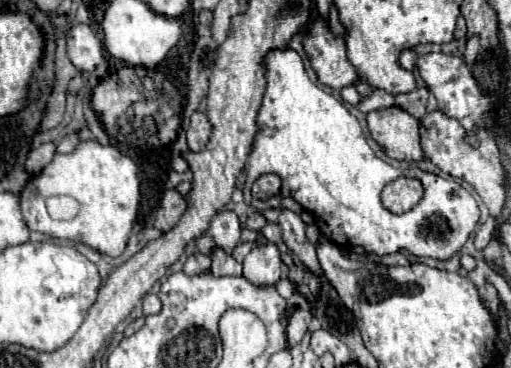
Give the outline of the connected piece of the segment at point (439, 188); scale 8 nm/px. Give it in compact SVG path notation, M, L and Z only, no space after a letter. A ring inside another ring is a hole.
M270 50L264 58L264 66L266 92L256 116L258 132L254 136L254 146L246 162L246 204L256 208L250 186L260 174L272 172L282 180L280 196L292 196L304 210L312 212L320 232L336 244L362 246L366 252L378 256L406 248L414 256L438 260L448 260L460 252L480 218L478 204L468 190L454 180L444 180L418 166L402 170L376 158L356 116L308 78L296 50ZM400 176L418 178L424 184L424 198L412 210L392 214L382 206L380 192L388 182Z

